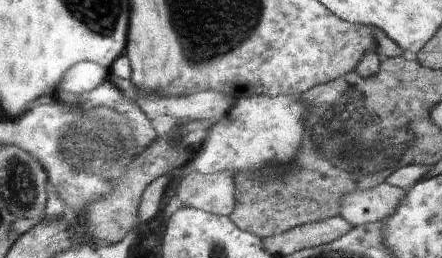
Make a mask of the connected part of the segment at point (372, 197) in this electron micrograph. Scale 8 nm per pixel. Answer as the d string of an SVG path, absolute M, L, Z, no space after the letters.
M380 183L370 191L356 191L354 197L342 201L342 217L350 225L364 225L384 219L403 199L407 191Z

